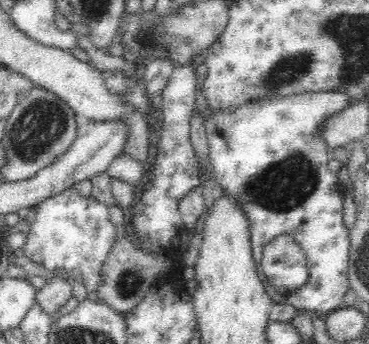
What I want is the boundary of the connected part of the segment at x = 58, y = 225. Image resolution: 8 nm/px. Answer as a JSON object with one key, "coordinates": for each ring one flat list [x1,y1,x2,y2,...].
{"coordinates":[[75,189,51,195,38,204,36,219,30,224,23,244,22,257,47,268,69,282,81,282,95,293,103,282,99,272,113,243,117,240,116,225,109,220,108,206,91,195,83,196]]}

